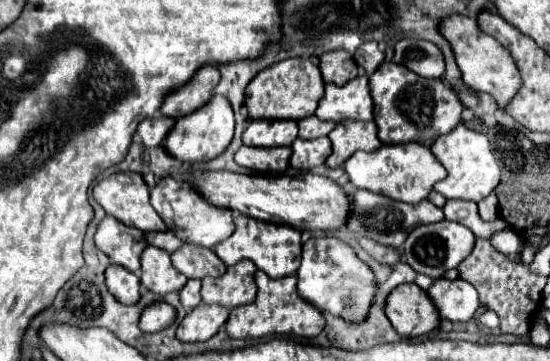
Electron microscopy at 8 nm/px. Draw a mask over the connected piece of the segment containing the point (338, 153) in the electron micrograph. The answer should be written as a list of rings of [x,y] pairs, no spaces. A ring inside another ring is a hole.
[[[344,121],[328,135],[332,141],[332,155],[328,157],[328,167],[340,167],[358,149],[376,151],[382,143],[376,135],[376,123],[371,121]]]

